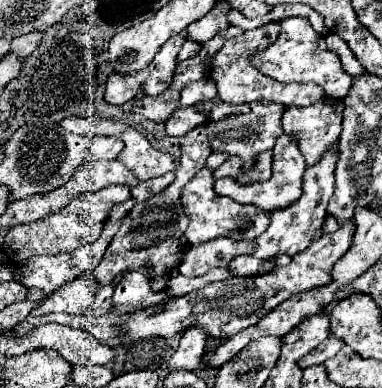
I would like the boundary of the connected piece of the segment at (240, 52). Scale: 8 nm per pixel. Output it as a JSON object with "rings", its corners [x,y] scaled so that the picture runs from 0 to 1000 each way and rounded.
{"rings":[[[702,57],[681,72],[644,77],[628,93],[613,93],[586,108],[586,119],[555,149],[555,186],[550,186],[550,201],[560,206],[565,232],[571,232],[571,253],[581,263],[644,268],[644,263],[675,258],[675,263],[723,263],[723,268],[743,268],[743,273],[812,273],[848,247],[848,232],[827,216],[733,216],[723,206],[712,206],[707,196],[691,196],[686,186],[675,186],[649,160],[649,139],[712,113],[723,103],[728,82],[733,82],[728,57]]]}

